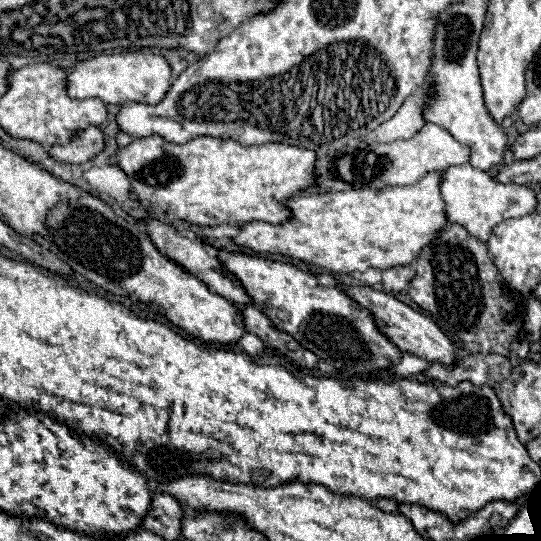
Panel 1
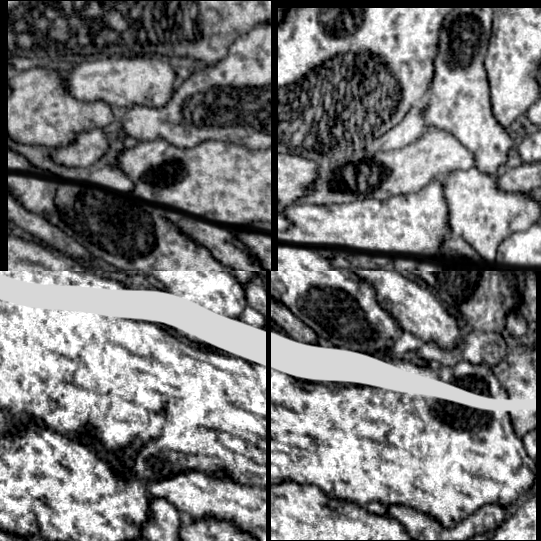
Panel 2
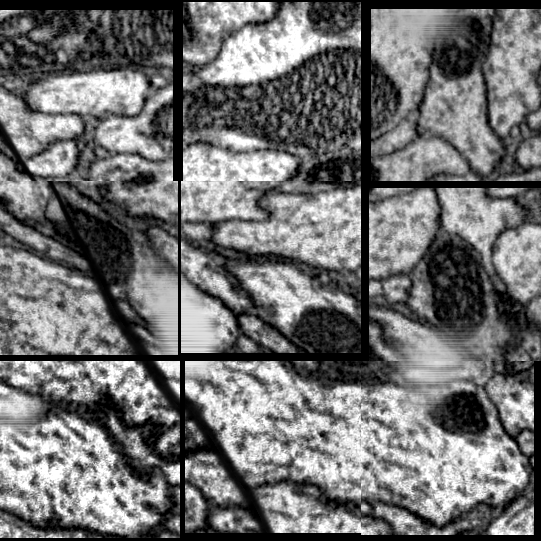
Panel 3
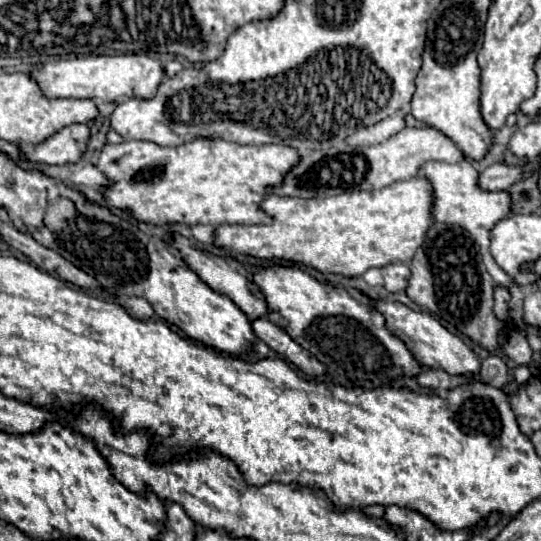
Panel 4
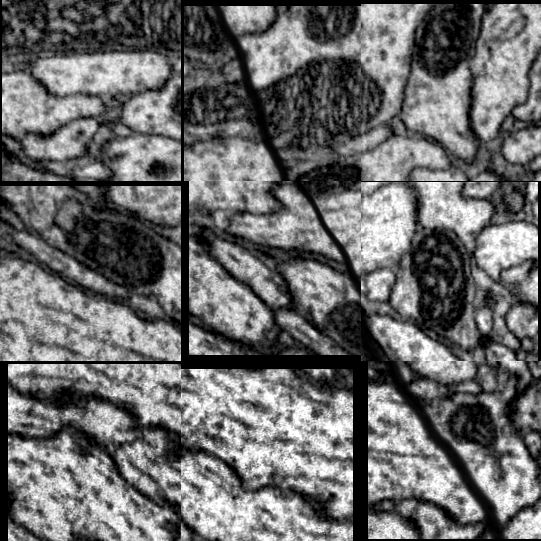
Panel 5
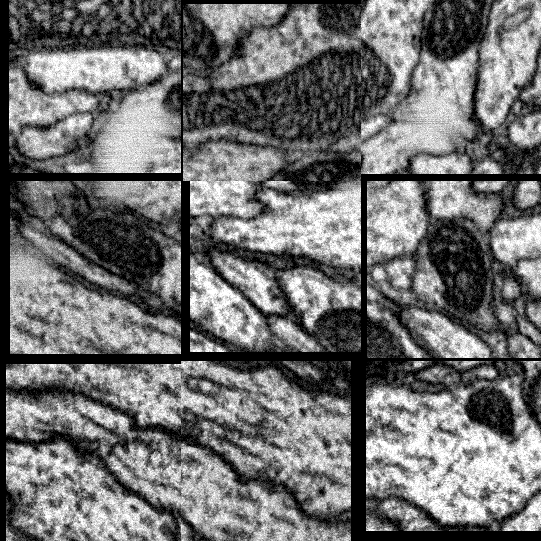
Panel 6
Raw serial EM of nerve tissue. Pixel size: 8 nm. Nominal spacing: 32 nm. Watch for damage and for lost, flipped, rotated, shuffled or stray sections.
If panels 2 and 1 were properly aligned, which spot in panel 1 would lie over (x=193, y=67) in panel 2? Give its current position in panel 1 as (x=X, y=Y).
(x=185, y=60)

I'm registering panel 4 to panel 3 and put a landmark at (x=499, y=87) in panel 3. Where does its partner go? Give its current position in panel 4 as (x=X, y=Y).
(x=493, y=76)

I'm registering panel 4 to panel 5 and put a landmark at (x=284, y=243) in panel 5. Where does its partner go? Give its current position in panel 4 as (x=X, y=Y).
(x=266, y=255)

